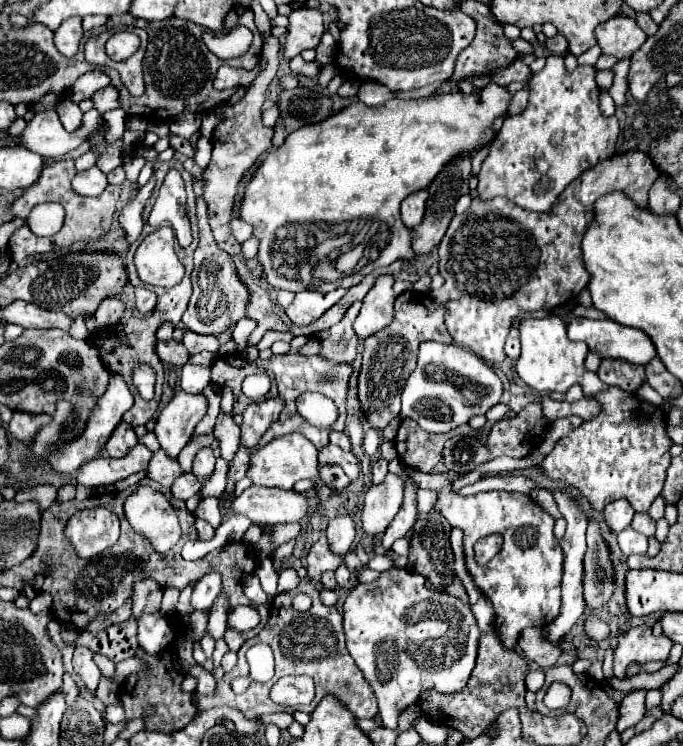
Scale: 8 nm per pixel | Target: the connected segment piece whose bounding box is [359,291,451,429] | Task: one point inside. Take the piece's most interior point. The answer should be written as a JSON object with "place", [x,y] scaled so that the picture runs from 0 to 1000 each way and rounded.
{"place":[570,479]}

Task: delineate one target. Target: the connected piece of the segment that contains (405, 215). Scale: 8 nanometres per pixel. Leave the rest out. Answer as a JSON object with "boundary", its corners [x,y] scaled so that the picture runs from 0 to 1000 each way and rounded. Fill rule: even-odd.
{"boundary":[[[616,253],[616,256],[605,259],[605,261],[599,261],[599,264],[587,272],[587,294],[590,294],[590,299],[593,299],[596,304],[605,304],[605,302],[613,302],[613,299],[616,299],[625,264],[628,264],[625,253]]]}

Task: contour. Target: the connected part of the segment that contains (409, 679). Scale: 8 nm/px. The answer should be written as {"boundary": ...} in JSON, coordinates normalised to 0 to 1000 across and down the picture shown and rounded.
{"boundary":[[[578,760],[561,765],[555,779],[526,782],[514,790],[502,808],[502,849],[508,857],[508,873],[546,921],[561,972],[570,977],[581,975],[581,956],[596,945],[611,942],[619,926],[637,924],[643,929],[669,929],[690,908],[704,854],[684,808],[657,795],[628,790],[622,773],[613,768]]]}

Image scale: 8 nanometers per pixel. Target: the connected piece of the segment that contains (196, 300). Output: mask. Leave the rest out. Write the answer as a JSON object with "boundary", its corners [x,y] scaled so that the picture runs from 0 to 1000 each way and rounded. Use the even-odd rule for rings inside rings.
{"boundary":[[[297,261],[288,267],[288,294],[291,294],[294,323],[291,331],[286,334],[286,361],[280,366],[283,395],[271,420],[294,420],[294,449],[321,452],[327,444],[335,444],[350,428],[359,425],[365,412],[365,387],[353,377],[338,342],[329,339],[312,320],[306,288],[303,288],[303,272]]]}

